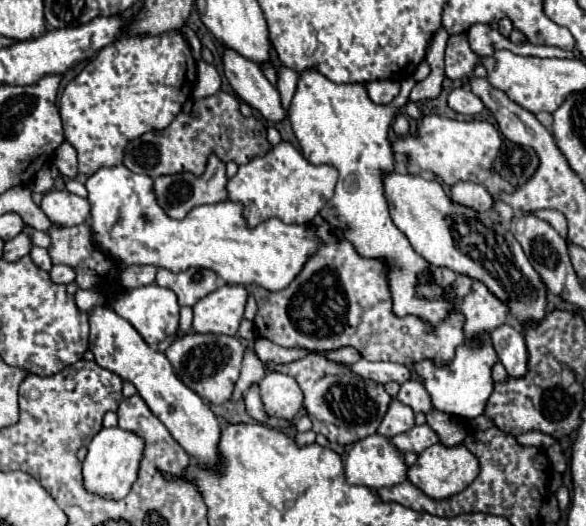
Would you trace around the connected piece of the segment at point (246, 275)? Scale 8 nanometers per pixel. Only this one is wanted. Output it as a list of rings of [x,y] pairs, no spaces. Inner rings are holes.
[[[126,166],[100,168],[86,180],[88,200],[92,206],[92,234],[100,242],[104,254],[122,264],[152,264],[182,272],[192,266],[208,268],[230,286],[256,284],[268,292],[288,288],[300,274],[300,268],[320,248],[316,228],[300,224],[284,224],[280,218],[270,218],[256,228],[248,228],[242,216],[242,204],[220,202],[196,206],[184,220],[172,220],[156,204],[152,194],[152,178],[134,174]]]

